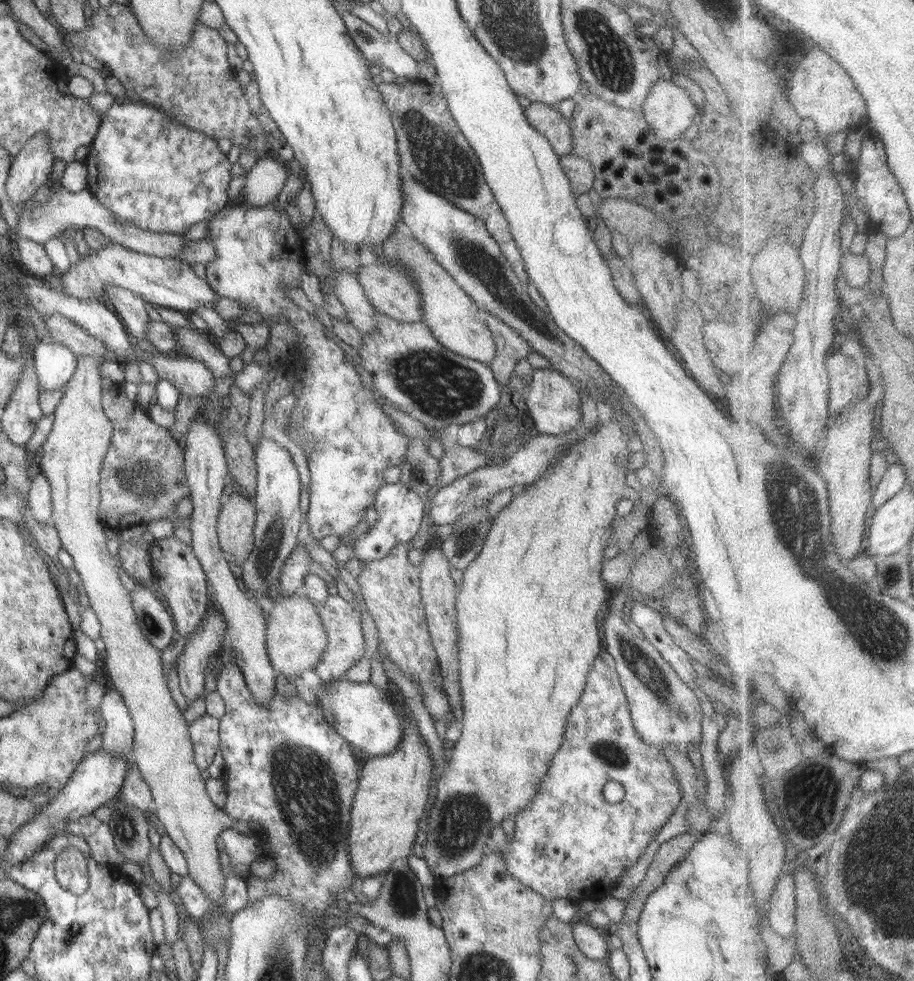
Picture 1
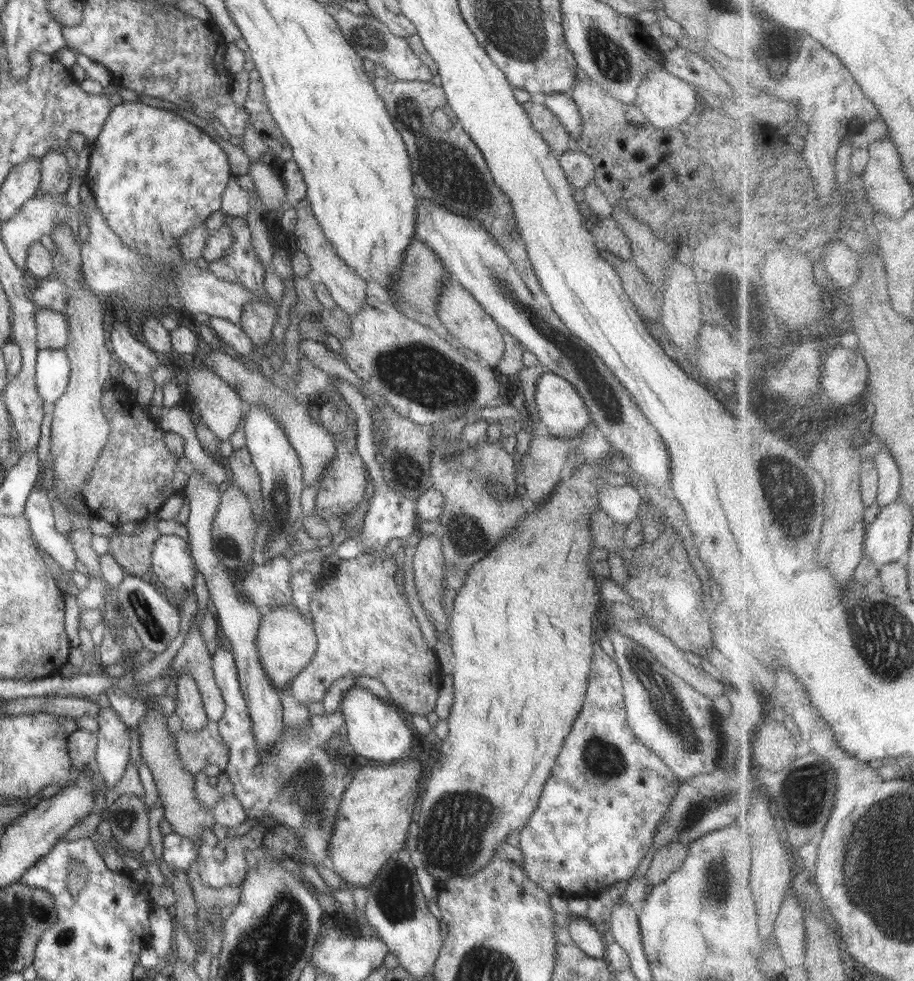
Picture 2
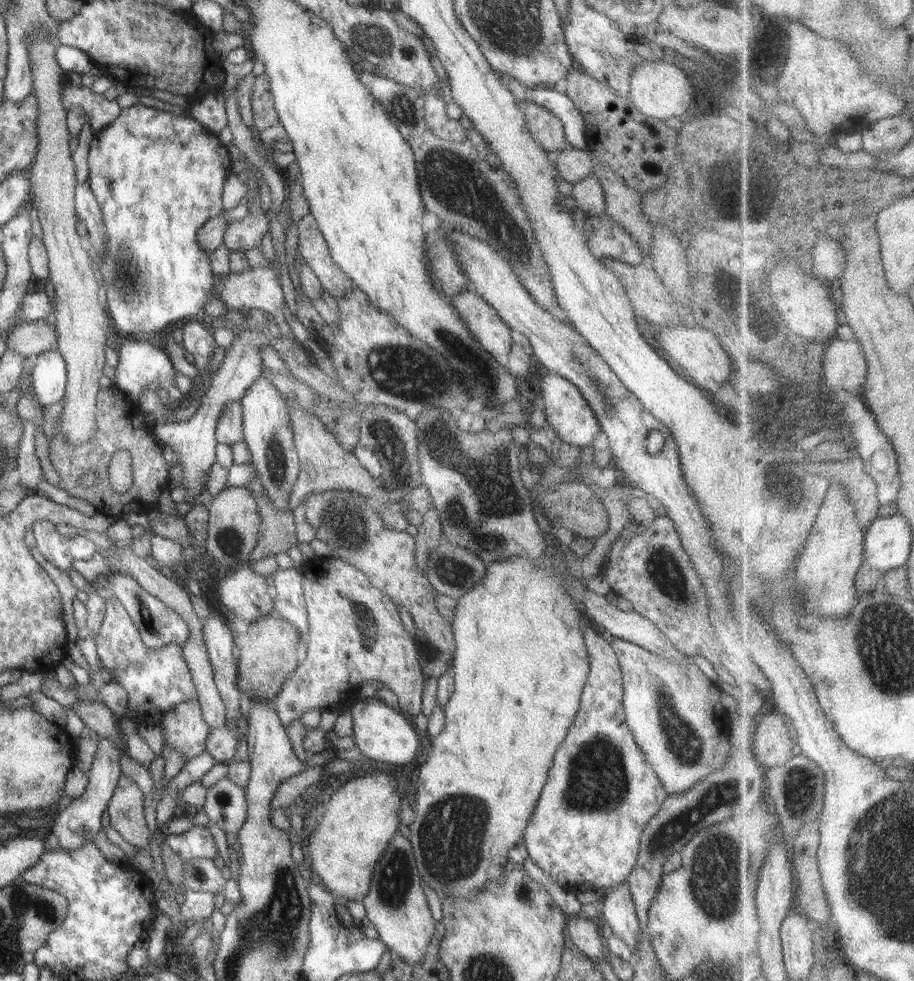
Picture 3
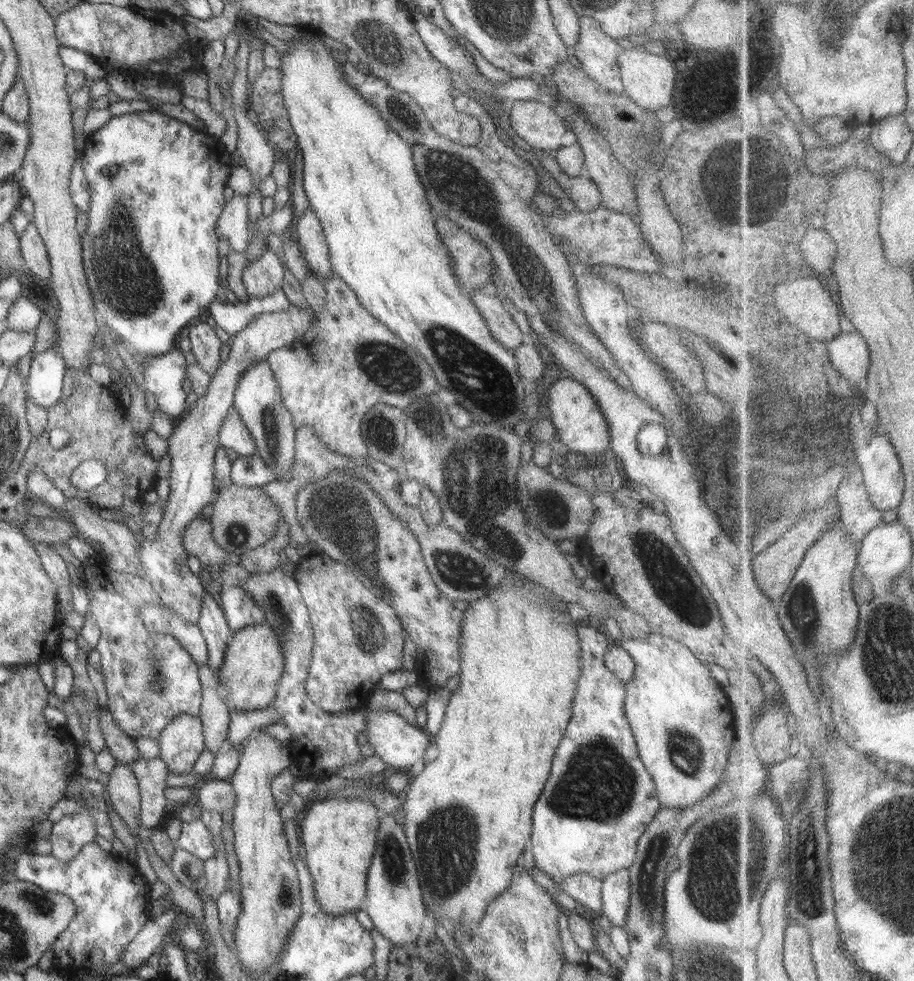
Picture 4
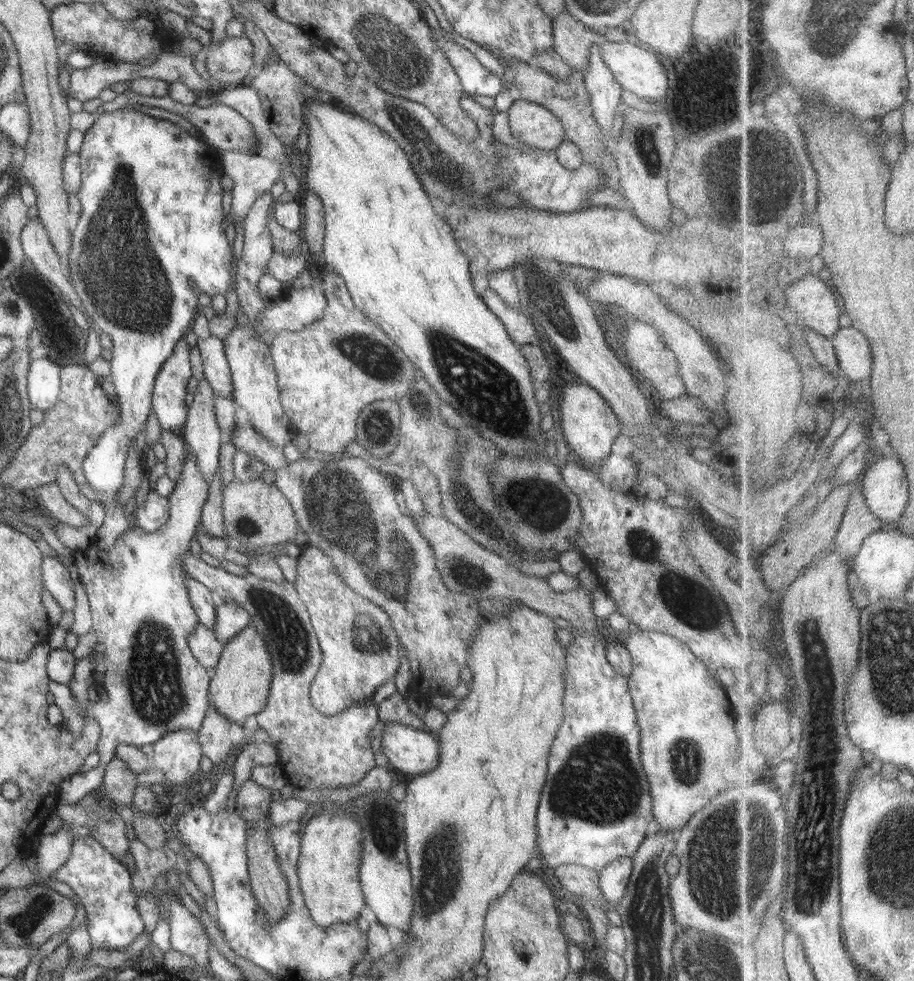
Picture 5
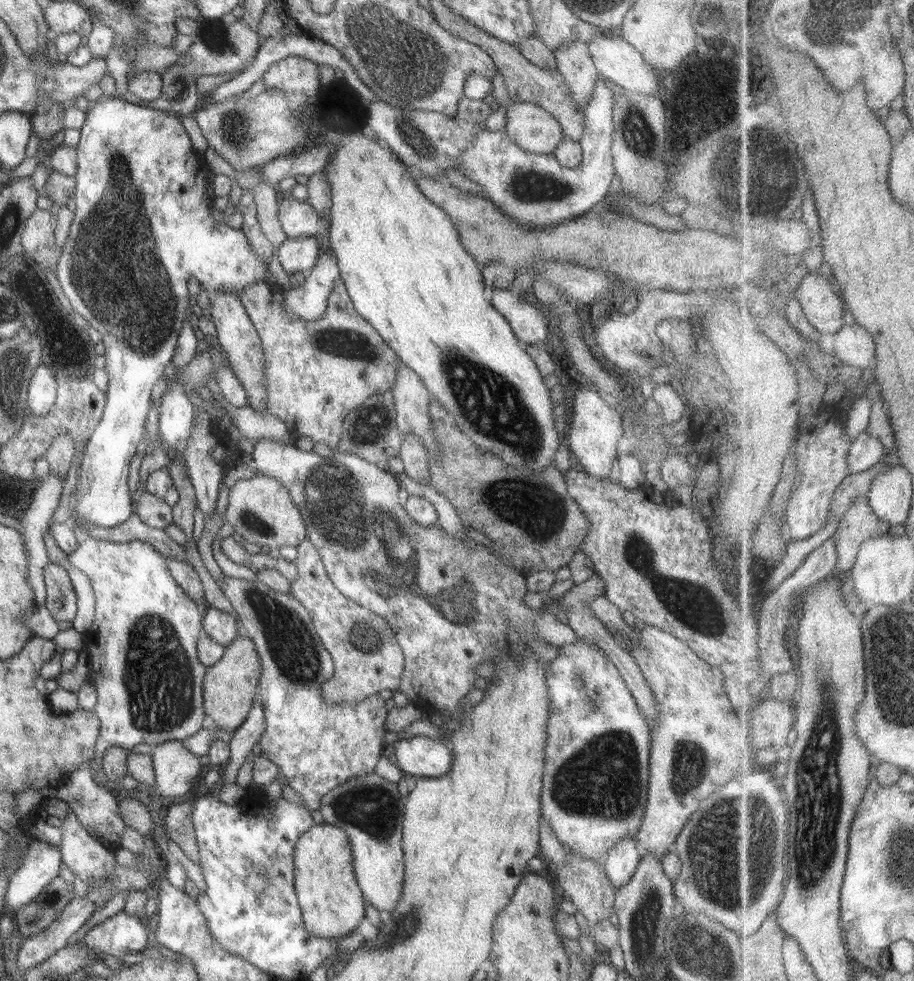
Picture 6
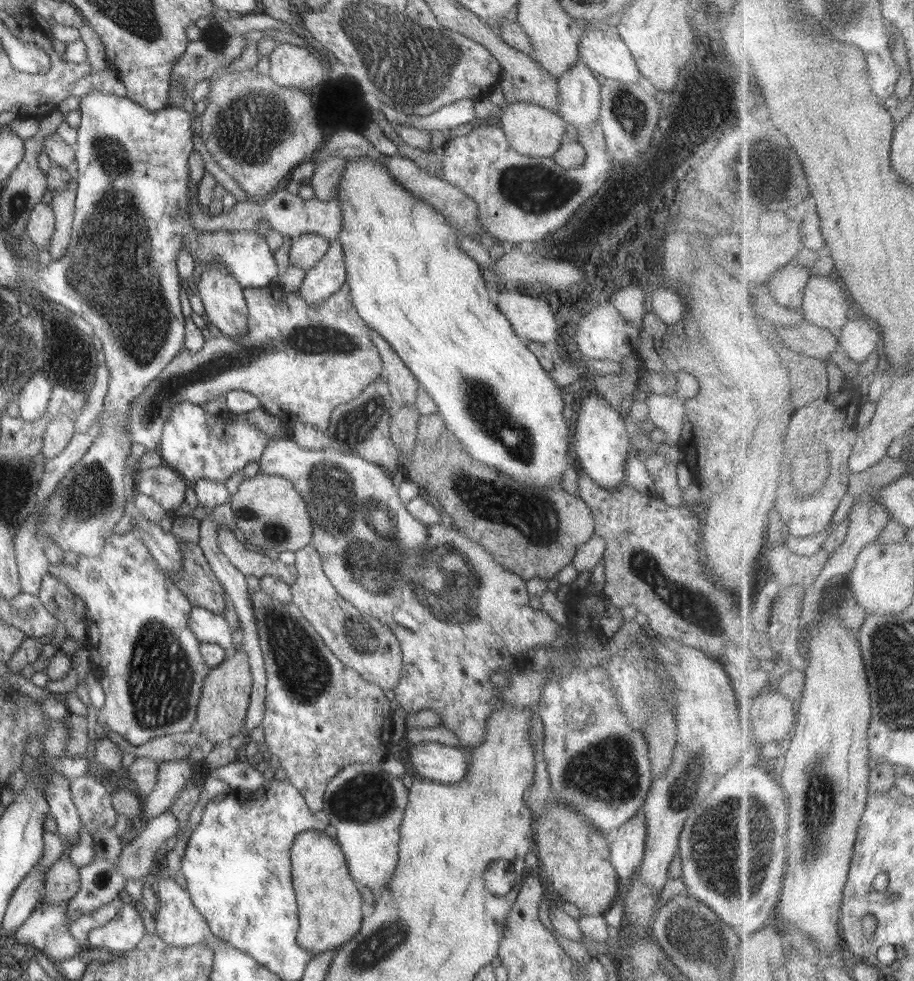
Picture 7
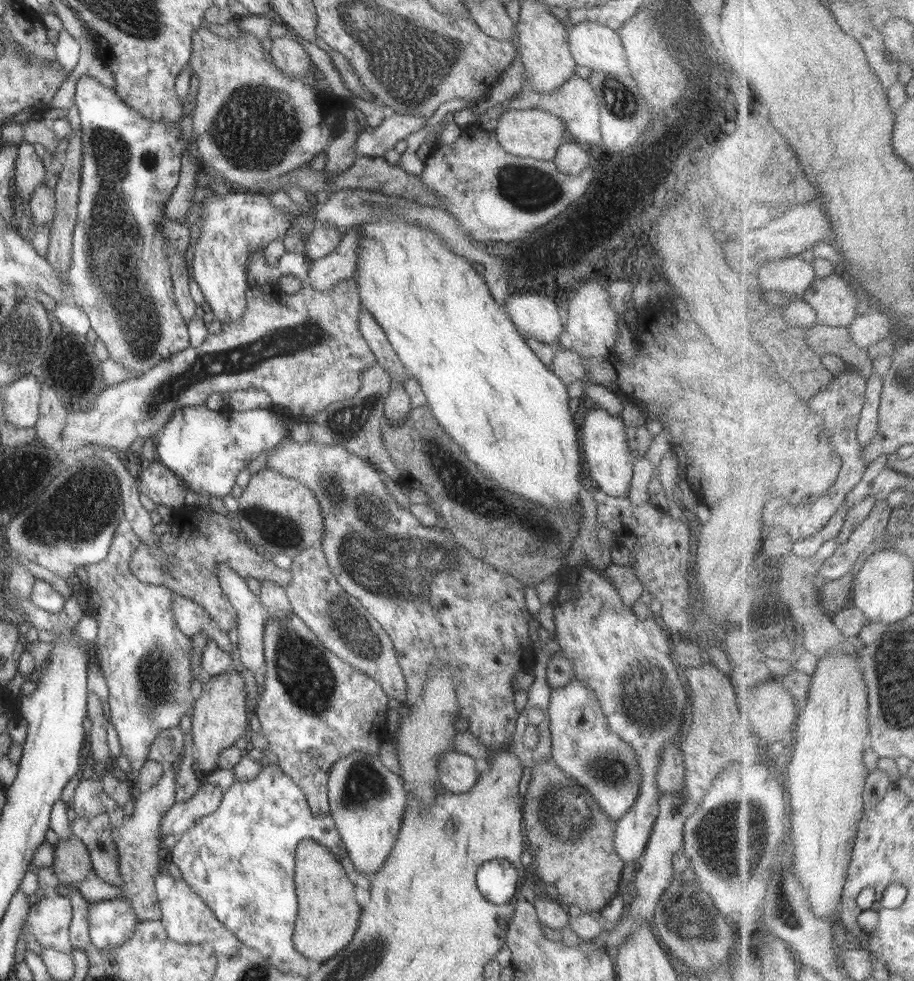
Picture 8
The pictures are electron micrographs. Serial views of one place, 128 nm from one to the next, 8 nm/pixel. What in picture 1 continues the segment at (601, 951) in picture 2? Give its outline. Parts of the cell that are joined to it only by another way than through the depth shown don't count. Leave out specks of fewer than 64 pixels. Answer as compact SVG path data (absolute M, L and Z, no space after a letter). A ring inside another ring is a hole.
M574 921L572 928L576 945L586 957L590 960L607 960L611 948L610 943L596 927Z

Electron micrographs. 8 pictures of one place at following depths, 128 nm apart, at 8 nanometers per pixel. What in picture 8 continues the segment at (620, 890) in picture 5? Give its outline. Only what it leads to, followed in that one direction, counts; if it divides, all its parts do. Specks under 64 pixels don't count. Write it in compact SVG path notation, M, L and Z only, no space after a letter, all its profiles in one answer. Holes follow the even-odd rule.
M584 561L581 564L572 567L570 572L564 576L559 584L558 593L552 601L552 605L554 608L554 624L556 625L555 641L556 644L558 644L557 652L564 654L564 658L568 658L568 660L572 662L574 679L580 680L586 688L590 688L590 690L596 694L596 698L600 700L600 708L602 708L602 712L604 712L605 722L610 728L612 728L612 730L614 730L614 732L616 732L616 734L618 734L618 736L620 736L620 738L622 738L622 740L624 740L624 742L627 742L632 748L634 748L634 752L636 752L636 756L638 756L638 766L640 766L640 774L642 776L640 794L636 797L636 802L632 807L628 809L628 813L617 820L614 836L614 848L616 849L616 853L618 853L618 856L620 856L621 859L624 859L624 864L627 864L628 862L638 860L640 856L644 854L644 850L646 850L646 844L650 833L652 832L652 826L656 820L656 816L658 816L658 798L660 798L660 791L658 790L658 787L656 787L656 783L654 783L656 770L658 770L658 767L656 766L660 764L660 754L662 754L664 746L666 746L668 742L678 742L678 740L680 740L683 732L683 730L680 730L680 724L684 724L684 720L686 720L684 716L688 716L688 710L690 709L691 700L684 692L686 690L684 682L680 680L680 676L678 676L678 666L674 664L673 660L674 645L677 640L668 636L668 633L665 630L665 627L661 624L656 612L650 616L650 618L646 618L646 621L639 620L638 616L632 611L632 607L624 605L624 602L616 589L616 585L614 585L614 581L608 580L605 572L593 567L588 561Z

